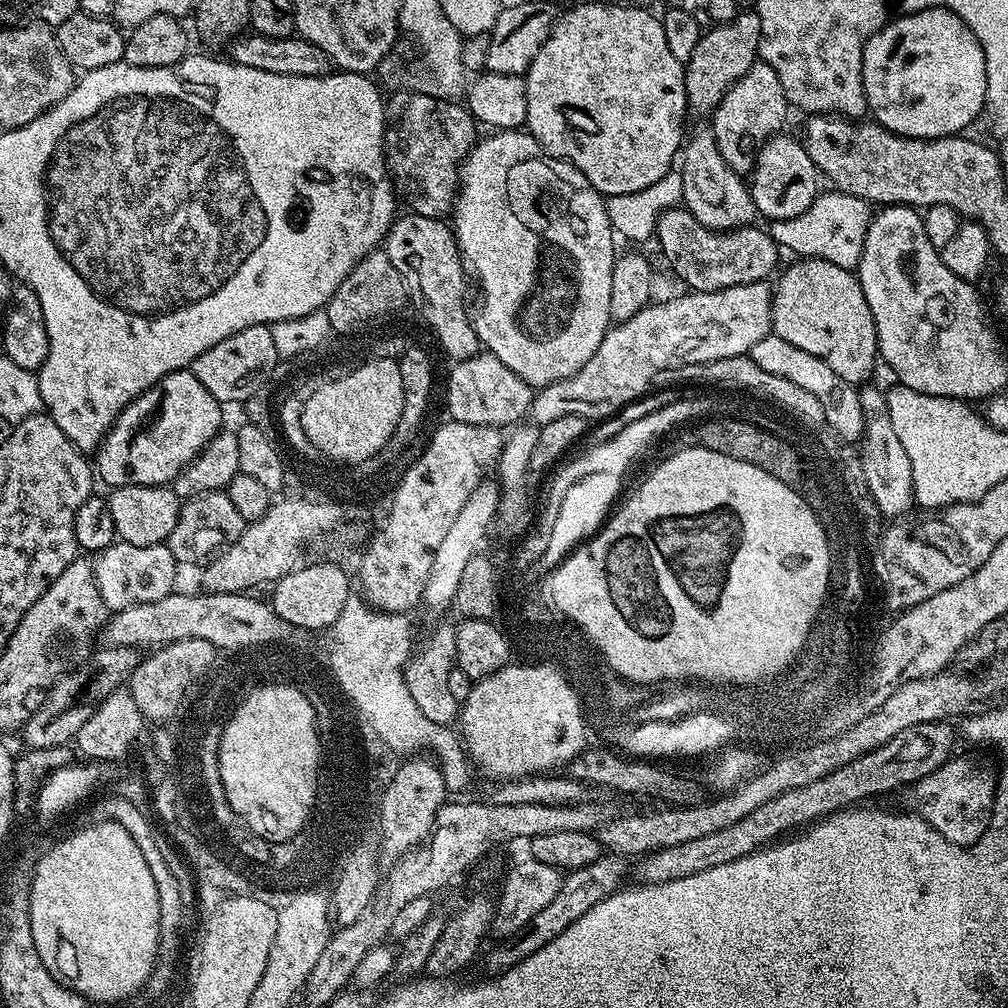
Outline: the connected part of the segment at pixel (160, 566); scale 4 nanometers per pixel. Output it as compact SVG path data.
M121 540L99 553L93 568L99 592L108 608L114 612L142 602L161 601L162 598L173 595L180 571L165 543L140 547Z

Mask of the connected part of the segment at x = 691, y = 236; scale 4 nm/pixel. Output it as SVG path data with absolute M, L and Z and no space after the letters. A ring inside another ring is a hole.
M683 206L663 212L656 223L654 240L655 243L660 243L660 252L664 255L665 262L672 267L673 274L685 284L685 289L694 292L720 292L730 286L746 286L759 280L767 281L768 275L777 271L776 263L782 255L781 249L772 241L772 235L763 227L749 226L713 233L706 226L702 226L702 222L698 222L698 218L694 218L694 214L690 214Z

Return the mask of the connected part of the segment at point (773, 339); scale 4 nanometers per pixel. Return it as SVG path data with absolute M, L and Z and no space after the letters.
M775 334L762 338L762 342L754 342L750 355L757 366L762 366L762 370L778 374L786 378L786 382L794 382L794 386L802 386L802 390L814 394L814 398L822 402L824 423L841 441L856 442L863 437L864 411L859 391L838 378L838 374L834 374L834 370L830 370L822 358L814 358L814 354L806 354L806 350L798 350L798 346L793 346L791 342L786 342L786 338L778 338Z

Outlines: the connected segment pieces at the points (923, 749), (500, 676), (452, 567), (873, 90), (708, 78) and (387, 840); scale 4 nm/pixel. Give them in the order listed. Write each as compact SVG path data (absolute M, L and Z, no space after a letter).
M937 722L902 730L897 736L890 738L890 742L878 746L873 752L854 758L854 762L846 762L846 766L826 774L826 778L818 778L818 782L810 782L810 786L778 794L778 798L758 806L758 810L746 814L746 818L742 818L742 822L734 822L734 826L690 842L647 853L639 859L640 864L636 868L638 880L641 883L659 884L662 881L673 881L674 878L689 877L709 869L710 866L734 862L789 833L786 831L798 824L809 825L831 813L867 801L864 800L867 796L880 796L883 792L892 792L895 788L903 789L905 786L916 784L949 759L953 751L952 726L948 722Z
M500 668L494 674L475 681L470 698L462 701L458 717L458 732L470 757L493 781L510 780L521 776L548 774L559 766L567 765L579 752L584 751L586 741L585 720L576 716L576 700L564 685L564 680L552 672L552 668Z
M486 478L474 490L474 494L470 494L470 498L466 498L466 506L462 506L462 510L458 510L458 518L454 518L454 523L450 526L450 531L442 537L442 542L438 546L438 550L434 554L434 562L430 562L430 578L426 578L426 586L424 587L423 603L428 604L452 604L454 594L458 590L458 581L462 578L462 570L466 567L466 562L470 562L470 558L477 555L481 551L480 543L484 544L489 539L490 530L488 527L492 524L492 519L496 516L496 511L501 511L502 493L499 483L495 479Z
M927 8L921 12L909 12L889 19L884 27L868 39L862 54L862 82L865 86L865 98L868 99L868 112L871 119L882 125L886 130L896 132L899 136L914 136L917 138L935 138L937 136L955 136L963 133L976 120L976 115L984 112L984 99L986 98L986 58L982 54L982 46L978 38L954 14L945 8Z
M741 10L735 18L725 24L717 24L701 35L694 54L690 54L688 63L684 65L684 85L686 86L686 98L688 99L688 112L707 117L715 112L716 107L722 102L726 90L738 82L750 70L750 66L757 63L760 55L760 39L762 38L762 22L754 10Z
M424 754L407 759L382 794L381 810L384 842L380 846L385 861L395 862L401 856L421 847L431 837L436 827L436 815L446 803L449 788L444 785L444 775L439 763Z

